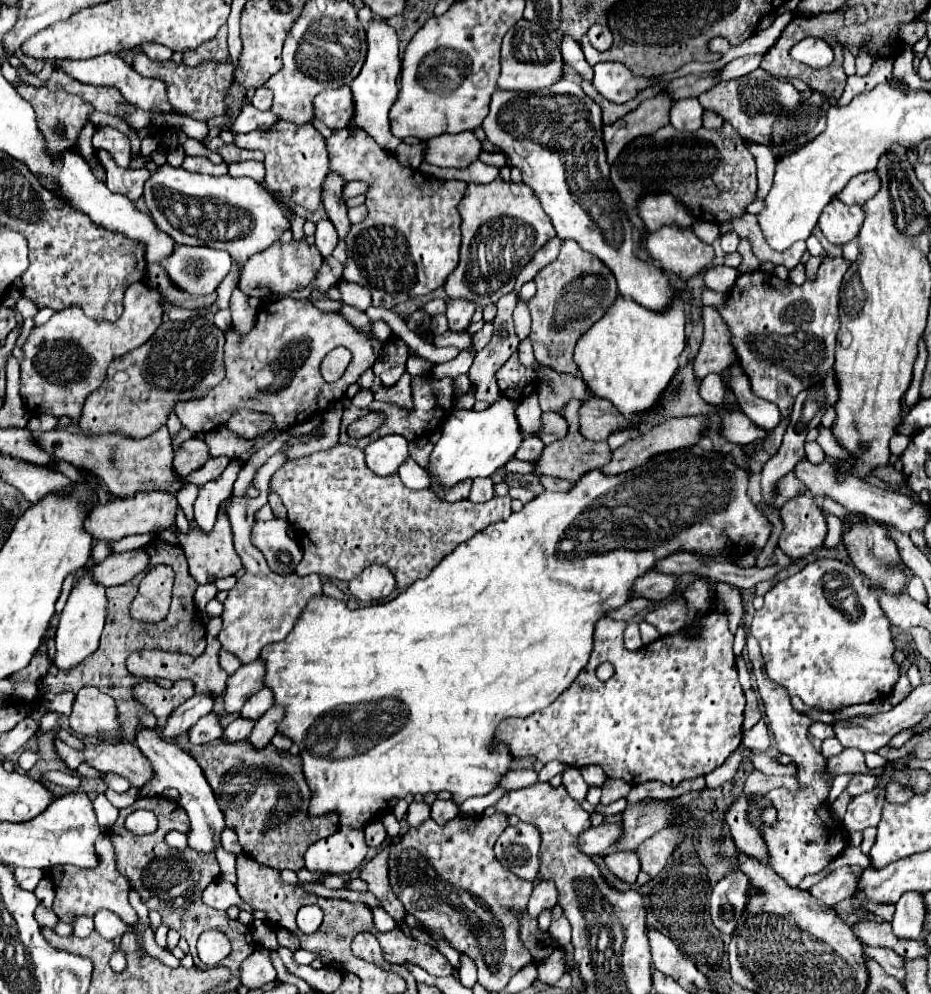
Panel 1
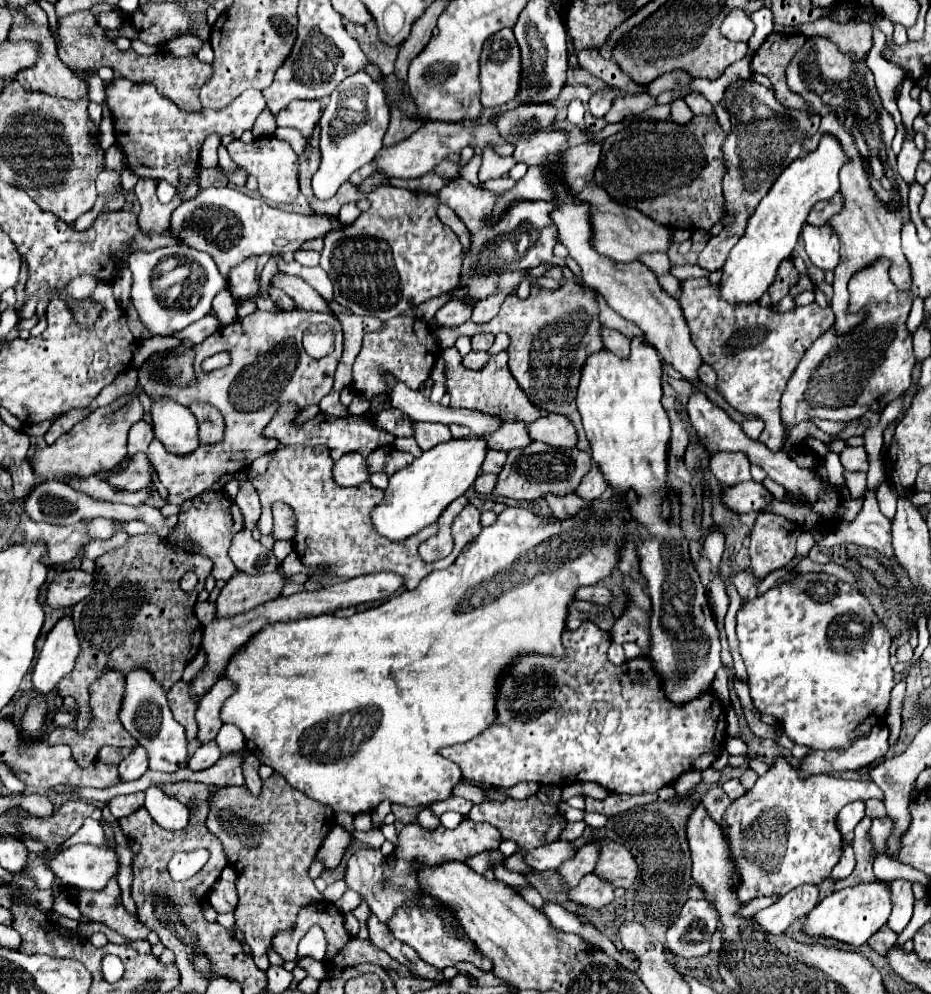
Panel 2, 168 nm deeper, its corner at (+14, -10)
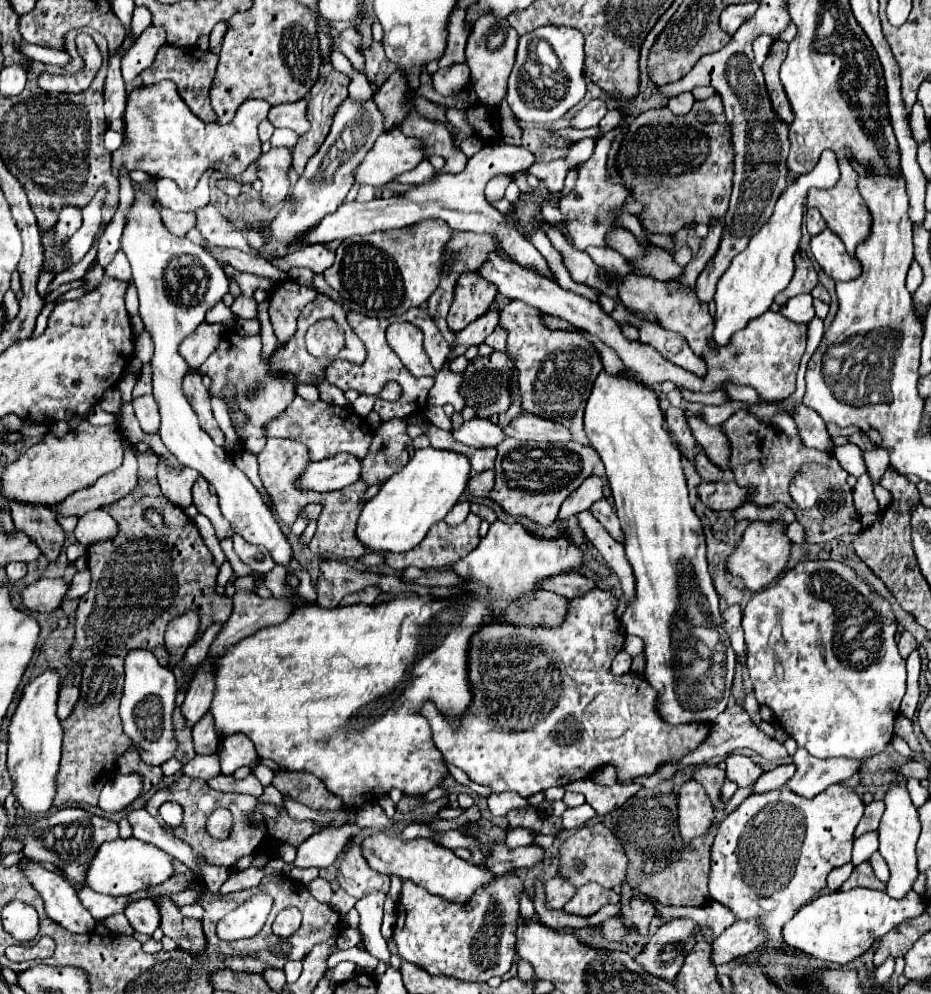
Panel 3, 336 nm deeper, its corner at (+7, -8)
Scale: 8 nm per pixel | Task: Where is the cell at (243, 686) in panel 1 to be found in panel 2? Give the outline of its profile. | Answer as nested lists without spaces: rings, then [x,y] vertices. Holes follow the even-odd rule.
[[[220,677],[212,691],[208,691],[208,695],[202,697],[200,707],[196,711],[196,721],[198,721],[198,739],[202,743],[212,741],[222,723],[220,723],[220,707],[224,705],[224,699],[228,699],[228,695],[232,695],[232,691],[236,691],[236,687],[232,687],[232,683],[228,683],[228,679]]]

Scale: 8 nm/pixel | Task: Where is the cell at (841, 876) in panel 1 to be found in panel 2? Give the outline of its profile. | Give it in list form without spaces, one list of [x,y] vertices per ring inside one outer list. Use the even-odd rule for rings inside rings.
[[[800,885],[784,895],[776,905],[758,911],[754,919],[770,933],[784,933],[796,919],[808,915],[816,903],[820,903],[820,889],[812,885]]]

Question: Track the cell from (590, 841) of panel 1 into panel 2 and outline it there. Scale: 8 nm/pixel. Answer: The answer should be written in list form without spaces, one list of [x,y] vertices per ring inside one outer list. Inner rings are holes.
[[[554,841],[550,845],[542,845],[532,849],[526,855],[526,863],[530,867],[534,867],[536,871],[546,871],[546,869],[558,869],[560,863],[568,861],[572,855],[576,855],[576,847],[572,845],[572,841]]]

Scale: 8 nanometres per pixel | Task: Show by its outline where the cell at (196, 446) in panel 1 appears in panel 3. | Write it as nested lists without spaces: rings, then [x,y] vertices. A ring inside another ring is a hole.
[[[127,449],[125,461],[119,469],[99,477],[95,485],[71,493],[65,501],[55,505],[55,511],[63,513],[65,517],[71,517],[71,515],[83,517],[93,509],[119,501],[119,497],[129,495],[135,487],[137,487],[137,459],[133,449]]]

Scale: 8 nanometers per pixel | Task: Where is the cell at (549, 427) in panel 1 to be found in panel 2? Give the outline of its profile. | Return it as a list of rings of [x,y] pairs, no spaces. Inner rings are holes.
[[[524,421],[504,423],[496,433],[484,435],[484,437],[486,437],[490,449],[504,449],[504,451],[528,447],[528,443],[532,443],[532,439],[528,435],[528,425]]]

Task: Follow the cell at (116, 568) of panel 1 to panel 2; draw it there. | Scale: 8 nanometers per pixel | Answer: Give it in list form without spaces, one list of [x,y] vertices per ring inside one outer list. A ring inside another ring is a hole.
[[[82,569],[62,571],[48,587],[48,603],[52,607],[74,607],[80,599],[86,599],[94,587],[94,575]]]

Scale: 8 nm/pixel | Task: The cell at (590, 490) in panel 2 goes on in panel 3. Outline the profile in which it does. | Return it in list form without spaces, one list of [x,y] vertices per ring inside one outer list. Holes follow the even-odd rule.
[[[587,477],[579,489],[575,489],[561,505],[559,519],[569,519],[571,515],[577,515],[585,509],[589,509],[595,501],[603,497],[603,479],[599,477]]]

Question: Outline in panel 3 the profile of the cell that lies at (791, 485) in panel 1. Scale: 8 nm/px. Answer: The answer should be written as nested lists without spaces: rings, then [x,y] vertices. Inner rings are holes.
[[[717,481],[717,483],[699,483],[699,499],[713,511],[733,511],[747,501],[747,489],[739,487],[735,481]]]

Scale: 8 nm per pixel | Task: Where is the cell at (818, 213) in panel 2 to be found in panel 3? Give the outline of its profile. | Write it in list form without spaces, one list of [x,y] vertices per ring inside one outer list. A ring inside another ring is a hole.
[[[807,209],[807,215],[805,215],[805,221],[807,221],[807,231],[811,237],[815,237],[817,233],[821,233],[821,213],[817,209]]]

